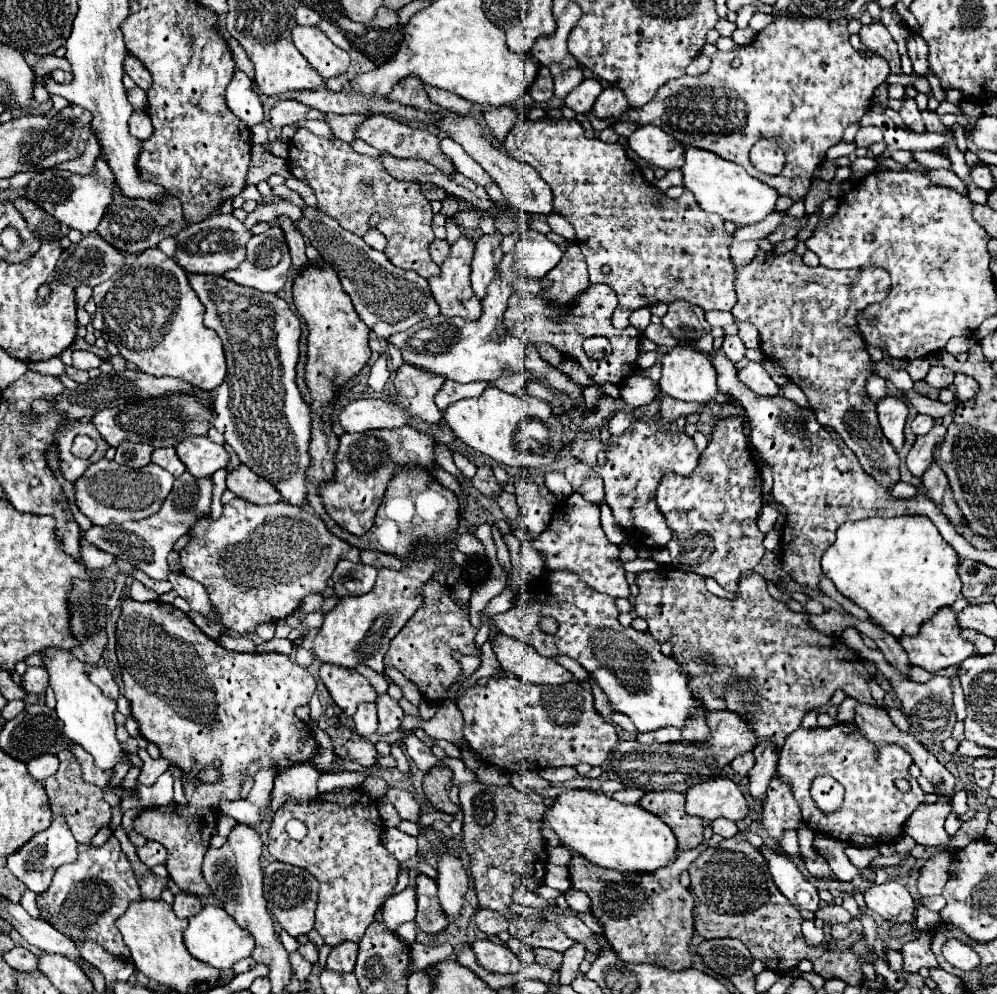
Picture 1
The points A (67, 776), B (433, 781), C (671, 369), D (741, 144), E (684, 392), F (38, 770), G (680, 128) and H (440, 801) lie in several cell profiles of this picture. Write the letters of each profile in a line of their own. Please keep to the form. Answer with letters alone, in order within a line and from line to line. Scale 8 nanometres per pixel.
A
B H
C E
D G
F

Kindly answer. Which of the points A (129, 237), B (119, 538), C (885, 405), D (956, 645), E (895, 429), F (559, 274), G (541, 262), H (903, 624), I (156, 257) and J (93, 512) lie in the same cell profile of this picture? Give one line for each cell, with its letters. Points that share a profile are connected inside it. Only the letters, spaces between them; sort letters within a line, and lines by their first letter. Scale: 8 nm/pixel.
A
B
C E
D
F
G
H
I
J

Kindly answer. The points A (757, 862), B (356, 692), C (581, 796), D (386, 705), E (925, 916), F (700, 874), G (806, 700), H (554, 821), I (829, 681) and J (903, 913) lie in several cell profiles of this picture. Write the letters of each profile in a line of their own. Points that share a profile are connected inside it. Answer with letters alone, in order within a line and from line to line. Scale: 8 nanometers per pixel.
A F
B
C H
D
E
G I
J

